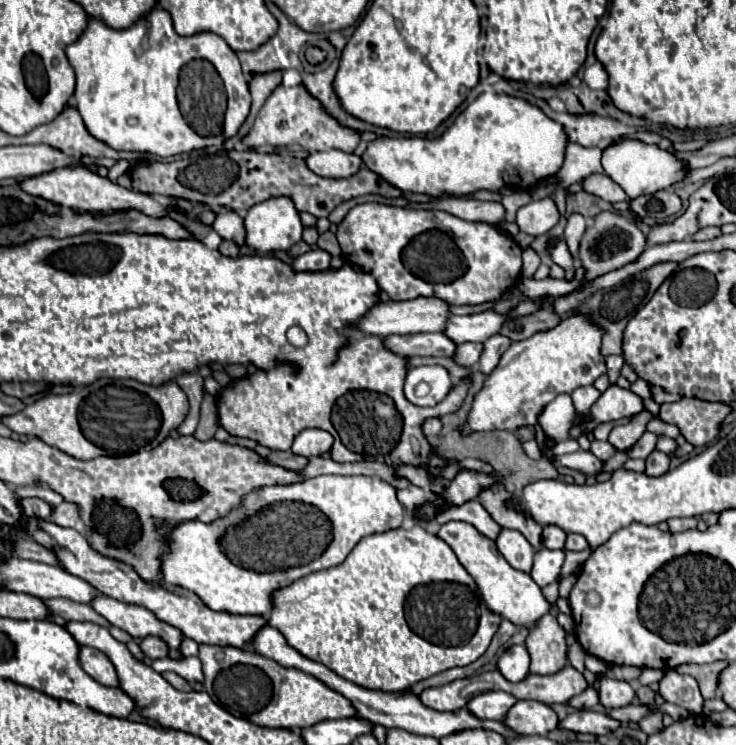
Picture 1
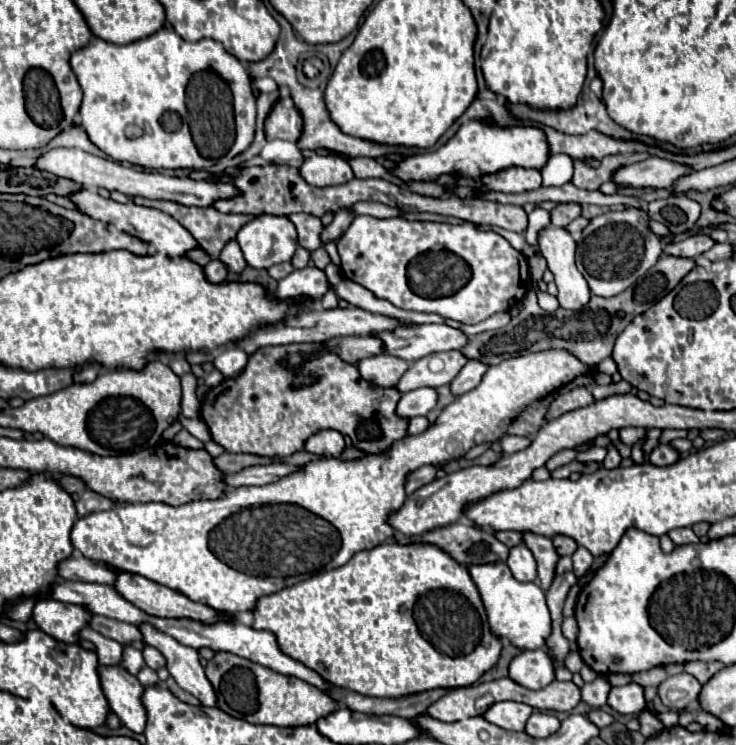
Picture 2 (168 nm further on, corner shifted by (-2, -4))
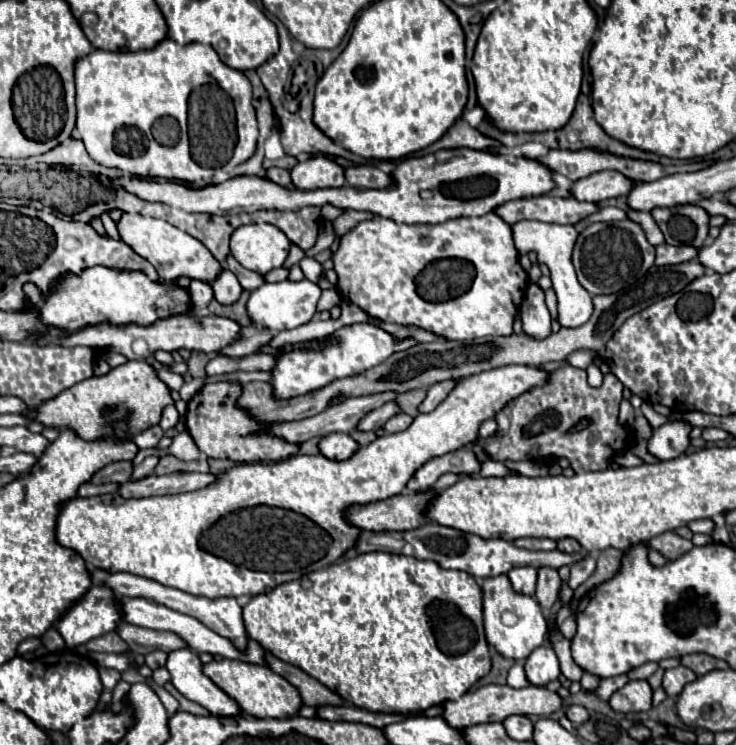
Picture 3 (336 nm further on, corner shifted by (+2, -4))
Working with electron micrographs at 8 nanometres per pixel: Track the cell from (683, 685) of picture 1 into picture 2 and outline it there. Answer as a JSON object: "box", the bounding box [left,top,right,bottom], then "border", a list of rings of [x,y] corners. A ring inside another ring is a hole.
{"box":[659,673,701,711],"border":[[[679,673],[679,675],[671,675],[667,677],[661,685],[659,685],[659,697],[661,703],[673,711],[681,711],[691,703],[699,701],[699,693],[701,693],[701,685],[699,681],[689,675],[689,673]]]}

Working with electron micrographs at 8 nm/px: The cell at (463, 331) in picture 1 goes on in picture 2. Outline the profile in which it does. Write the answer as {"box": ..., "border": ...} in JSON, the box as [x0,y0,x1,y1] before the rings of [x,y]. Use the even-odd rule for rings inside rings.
{"box":[377,323,469,361],"border":[[[445,323],[441,325],[413,325],[413,327],[397,327],[395,331],[377,335],[383,343],[387,353],[397,355],[405,361],[417,361],[435,351],[451,351],[461,349],[469,343],[469,337],[455,327]]]}

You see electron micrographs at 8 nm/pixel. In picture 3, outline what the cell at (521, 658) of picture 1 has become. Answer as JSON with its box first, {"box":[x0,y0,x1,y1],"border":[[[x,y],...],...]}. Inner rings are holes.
{"box":[525,645,561,685],"border":[[[545,645],[537,647],[525,661],[525,673],[533,685],[545,685],[549,681],[555,681],[561,675],[555,651]]]}

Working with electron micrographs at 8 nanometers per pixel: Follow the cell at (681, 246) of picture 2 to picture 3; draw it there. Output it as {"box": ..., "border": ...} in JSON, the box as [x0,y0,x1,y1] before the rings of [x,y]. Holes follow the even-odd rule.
{"box":[655,245,697,267],"border":[[[659,245],[657,247],[657,255],[655,255],[655,265],[663,267],[663,265],[679,265],[685,261],[691,261],[697,257],[697,249],[689,247],[689,245]]]}

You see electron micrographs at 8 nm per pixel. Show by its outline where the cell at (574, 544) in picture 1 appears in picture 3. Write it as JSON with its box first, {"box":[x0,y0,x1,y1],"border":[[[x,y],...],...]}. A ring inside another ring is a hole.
{"box":[569,555,595,589],"border":[[[587,555],[585,559],[577,561],[575,565],[571,565],[571,579],[569,579],[569,587],[577,589],[581,583],[585,583],[585,579],[589,579],[595,571],[595,559],[591,555]]]}

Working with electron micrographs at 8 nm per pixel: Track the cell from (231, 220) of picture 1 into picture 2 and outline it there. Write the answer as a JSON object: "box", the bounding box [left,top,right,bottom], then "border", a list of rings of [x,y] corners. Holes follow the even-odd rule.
{"box":[219,239,245,273],"border":[[[231,239],[231,241],[223,247],[219,259],[229,265],[229,271],[237,271],[237,273],[239,273],[239,271],[243,271],[243,267],[245,267],[245,257],[243,257],[241,247],[239,247],[239,243],[237,243],[235,239]]]}

